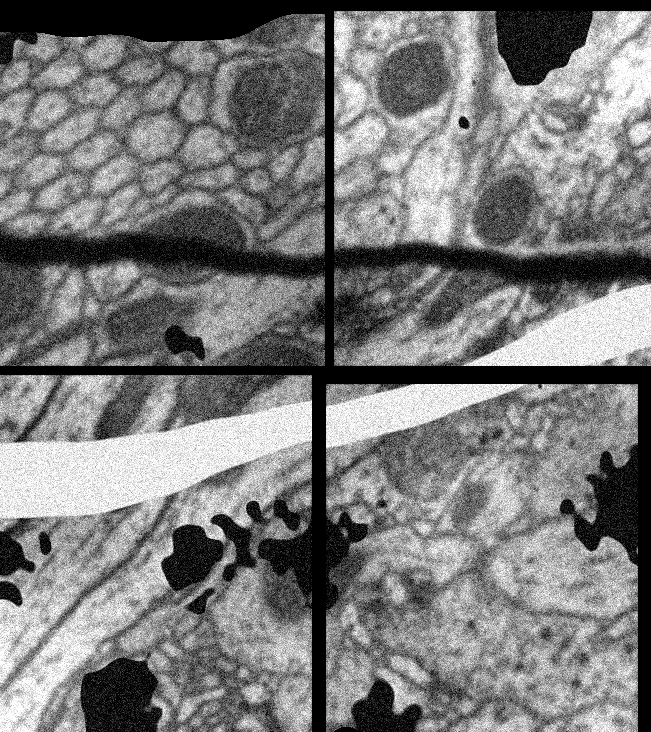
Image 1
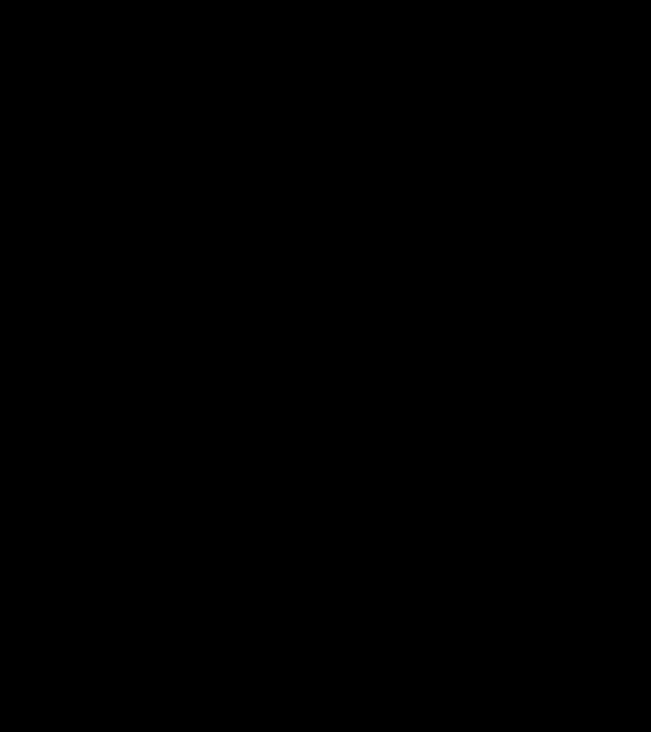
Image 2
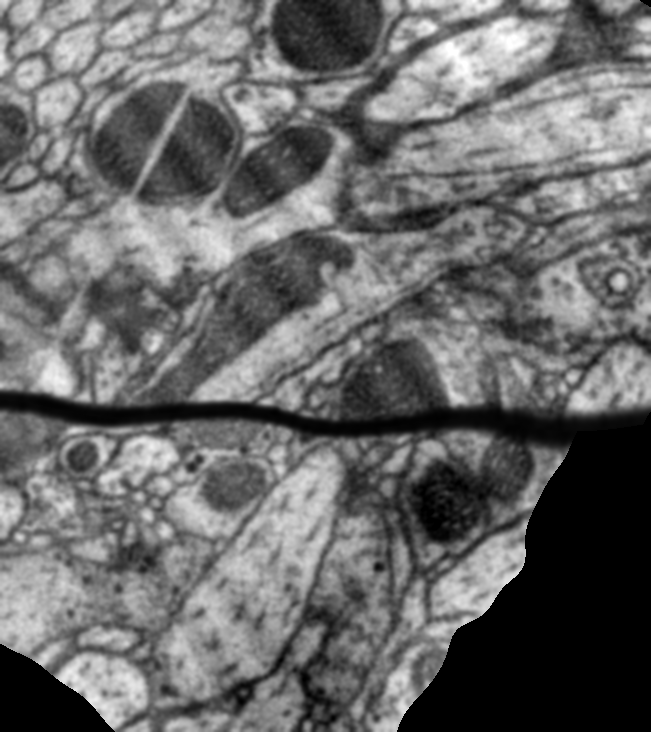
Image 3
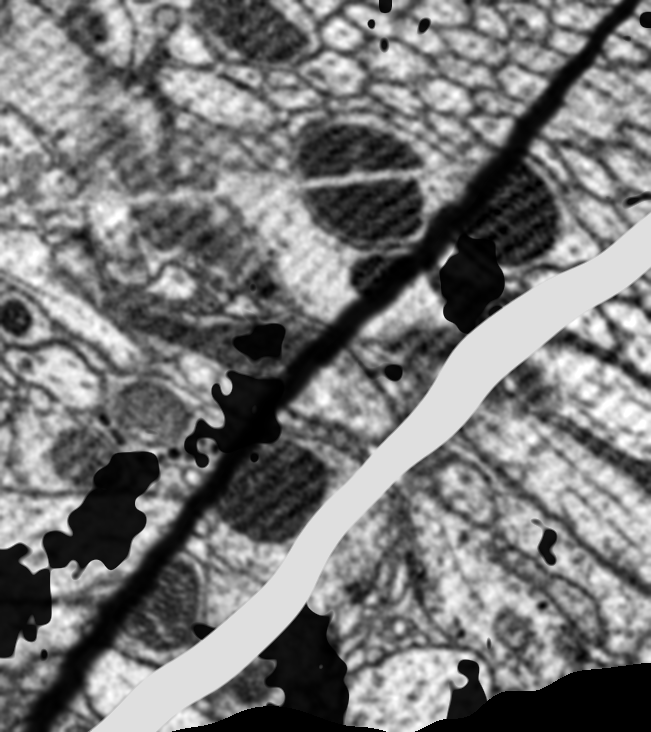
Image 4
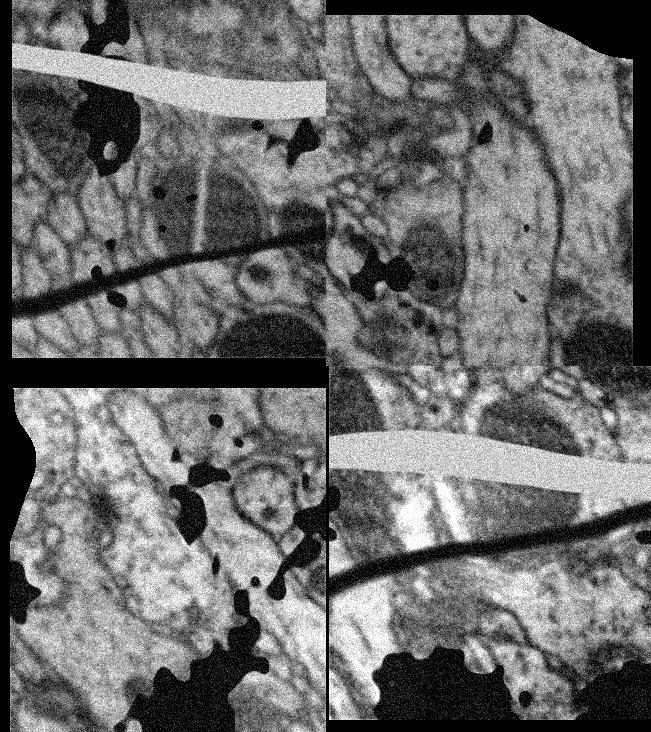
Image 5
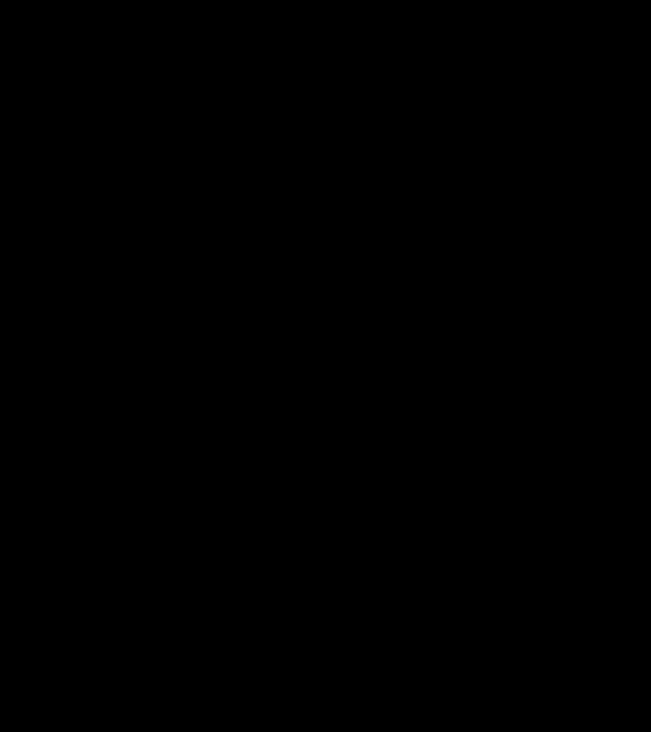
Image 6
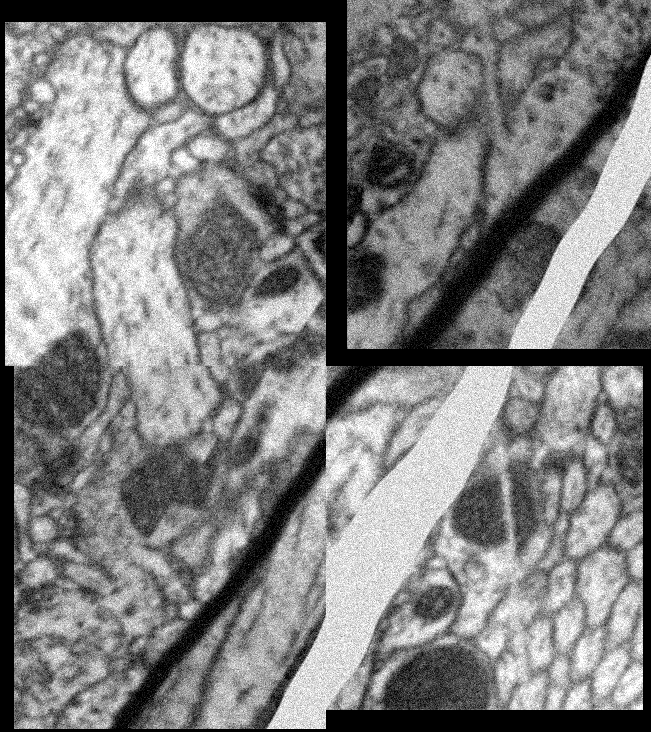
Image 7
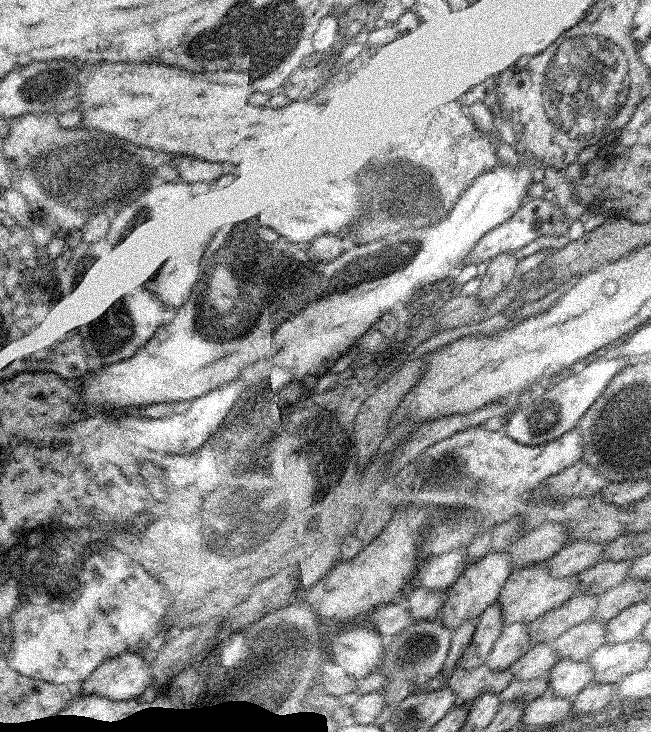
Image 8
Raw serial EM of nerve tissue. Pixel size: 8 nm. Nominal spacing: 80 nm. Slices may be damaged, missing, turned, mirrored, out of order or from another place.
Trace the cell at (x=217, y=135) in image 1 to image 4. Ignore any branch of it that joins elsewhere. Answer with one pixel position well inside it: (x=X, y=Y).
(x=335, y=71)

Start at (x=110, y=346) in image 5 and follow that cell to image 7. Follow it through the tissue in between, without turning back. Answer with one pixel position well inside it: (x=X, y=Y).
(x=579, y=704)

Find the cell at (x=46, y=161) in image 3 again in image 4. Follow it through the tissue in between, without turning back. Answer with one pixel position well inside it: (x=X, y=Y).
(x=285, y=98)

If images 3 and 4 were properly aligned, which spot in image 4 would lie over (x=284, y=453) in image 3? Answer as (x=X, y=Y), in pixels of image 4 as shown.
(x=155, y=488)

